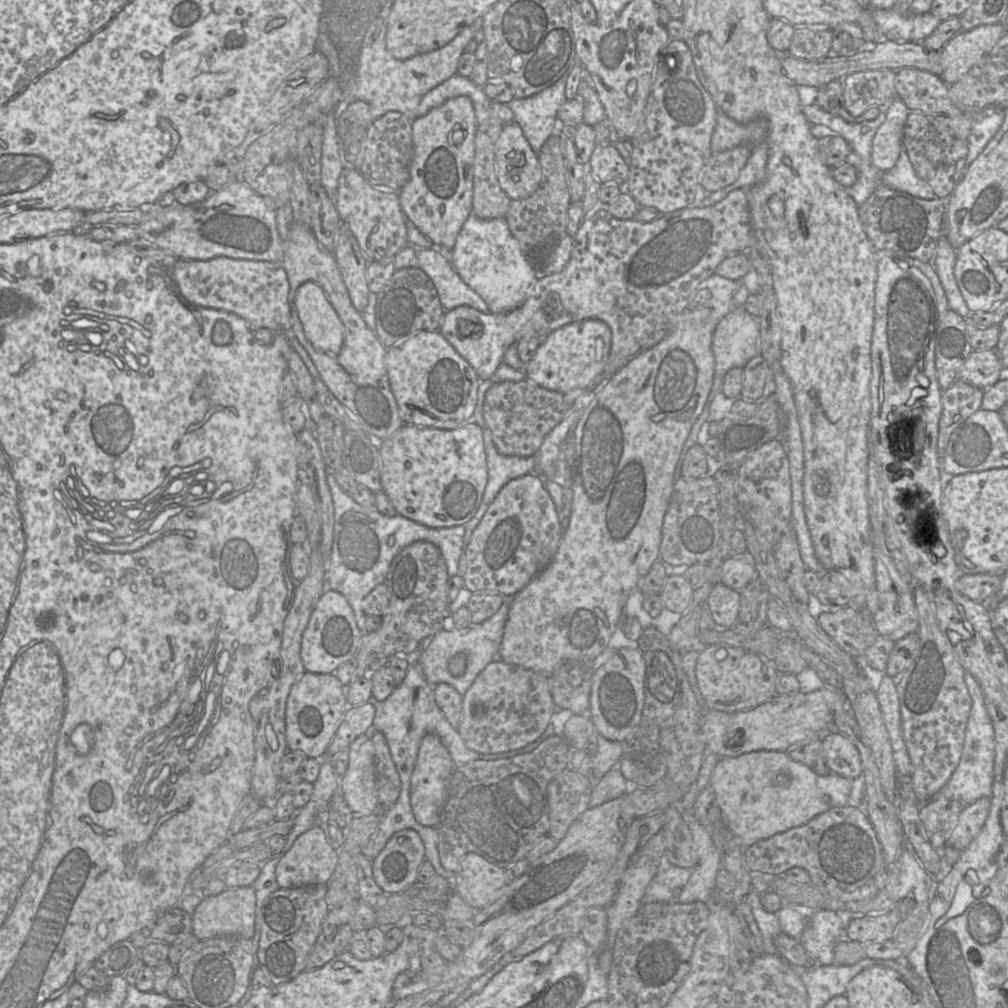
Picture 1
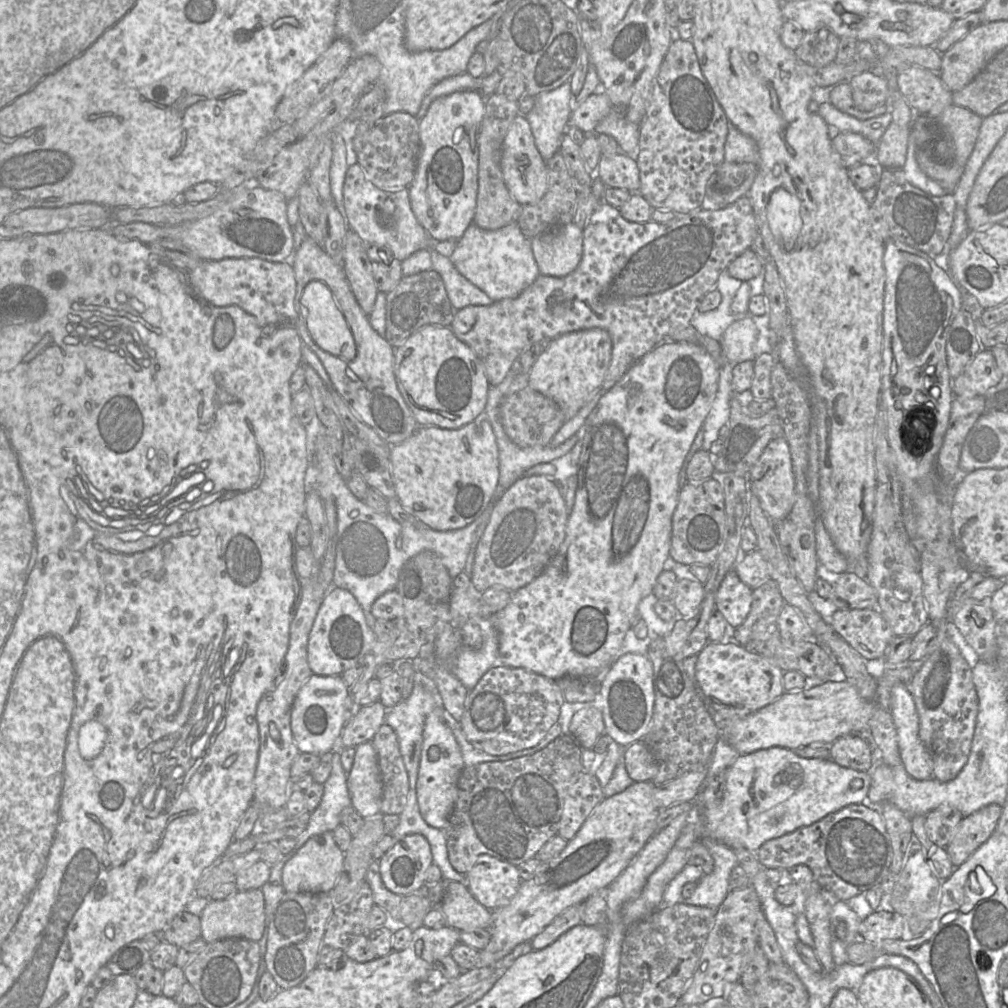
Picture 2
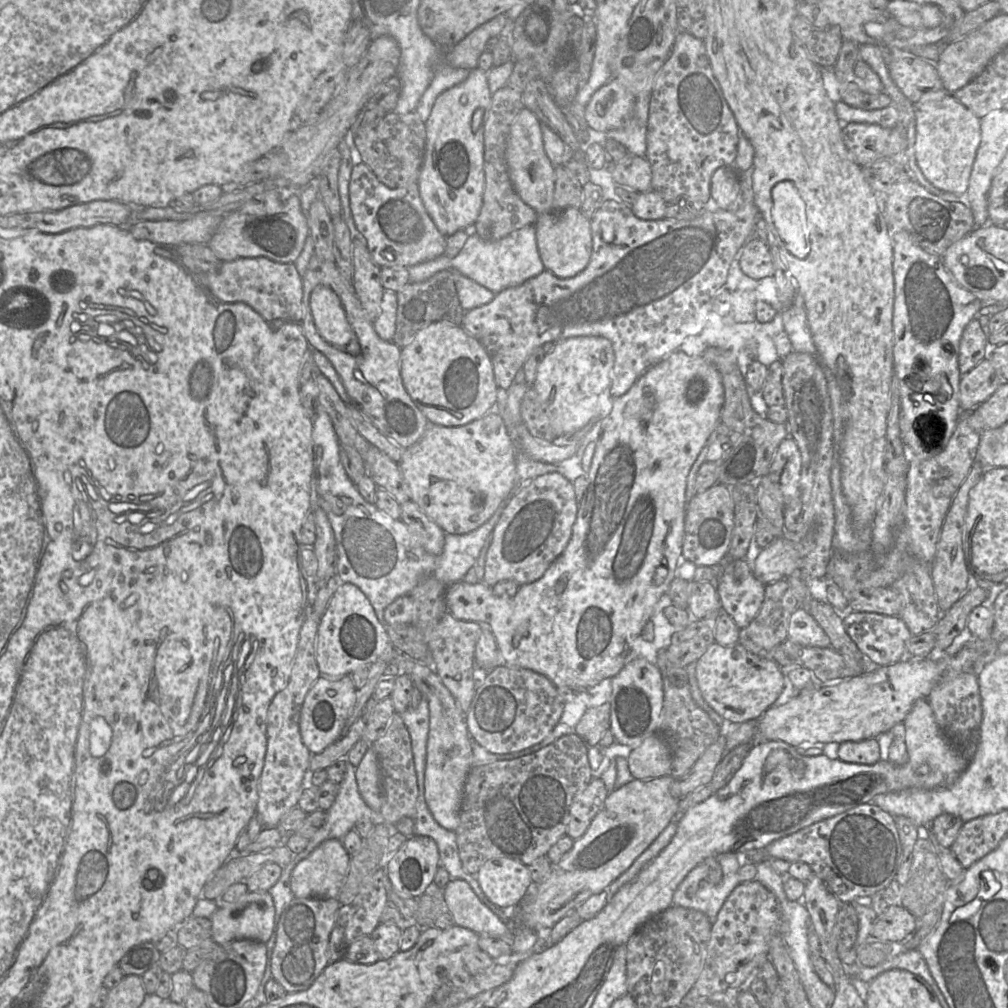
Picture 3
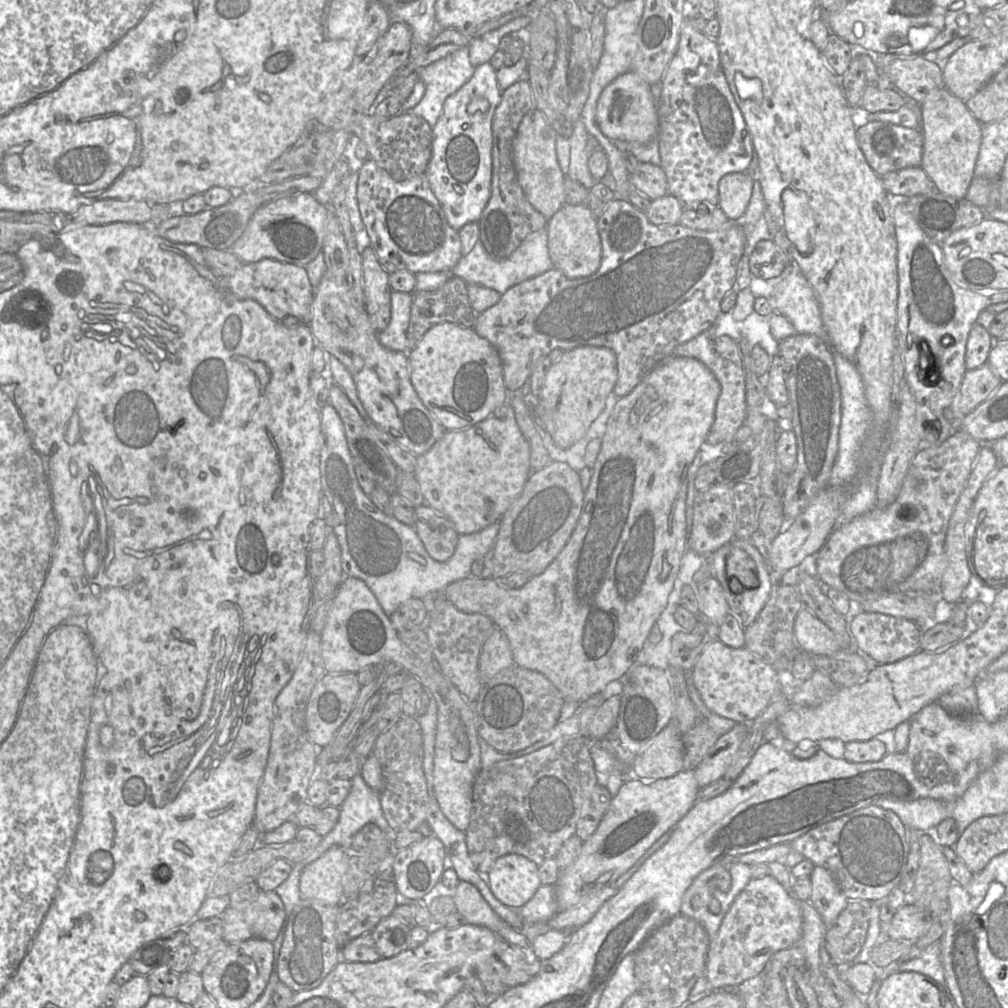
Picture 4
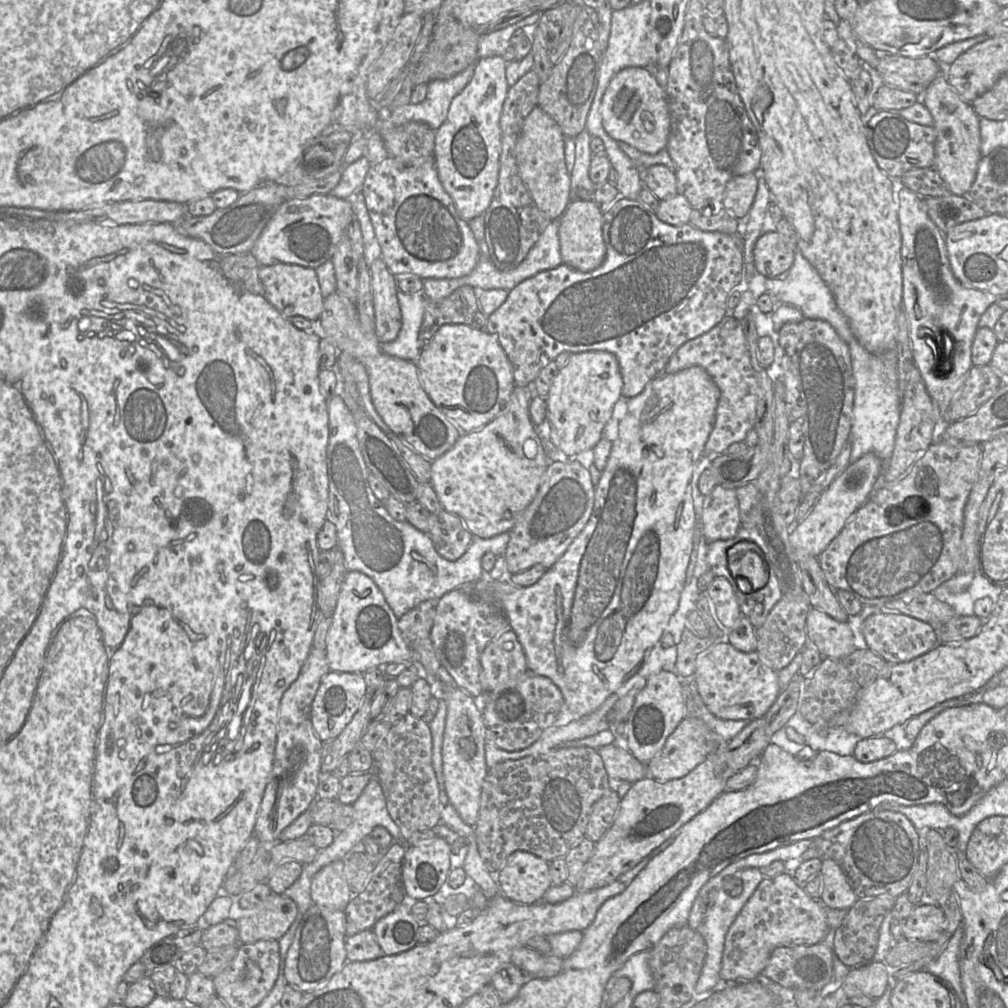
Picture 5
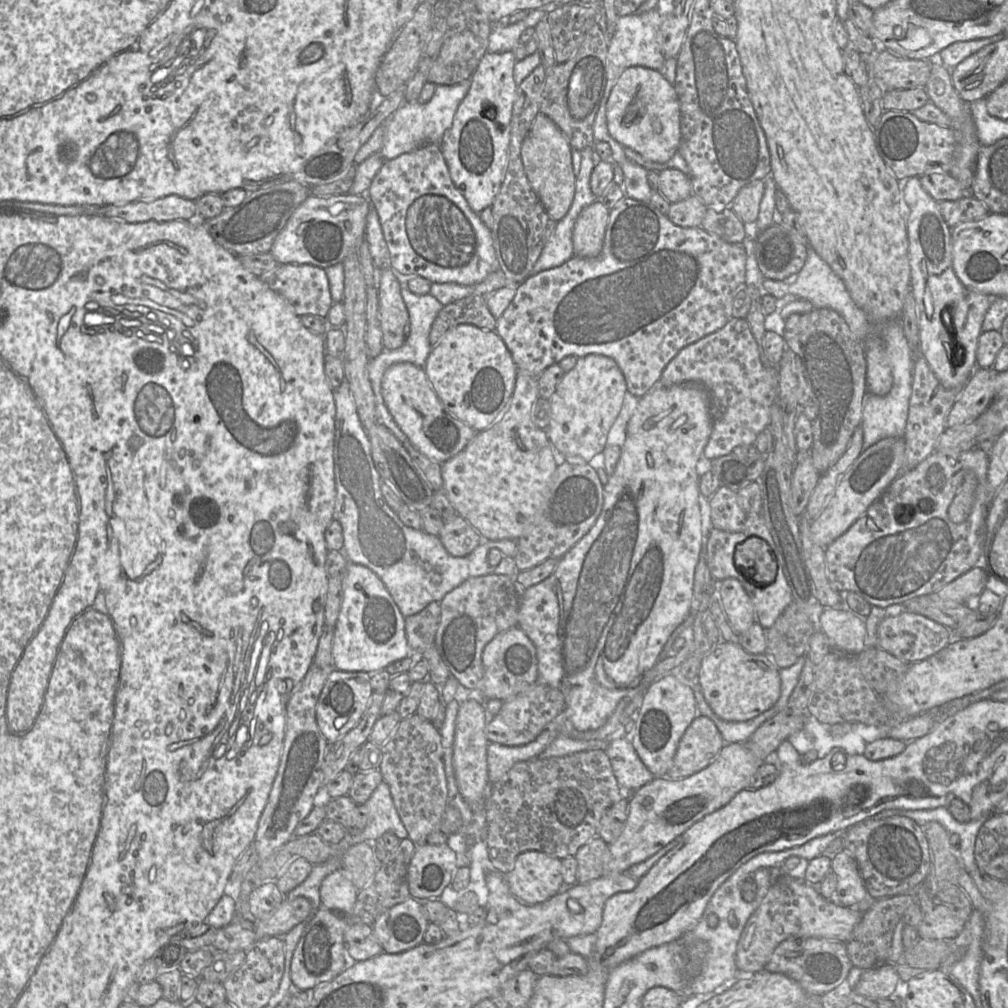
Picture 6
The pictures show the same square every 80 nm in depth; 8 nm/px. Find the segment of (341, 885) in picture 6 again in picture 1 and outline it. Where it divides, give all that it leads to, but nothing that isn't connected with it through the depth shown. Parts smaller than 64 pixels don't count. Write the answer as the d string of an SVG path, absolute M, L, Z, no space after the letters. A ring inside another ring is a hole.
M314 826L302 833L276 866L276 882L280 888L293 888L327 884L338 861L337 850L327 841L321 826Z

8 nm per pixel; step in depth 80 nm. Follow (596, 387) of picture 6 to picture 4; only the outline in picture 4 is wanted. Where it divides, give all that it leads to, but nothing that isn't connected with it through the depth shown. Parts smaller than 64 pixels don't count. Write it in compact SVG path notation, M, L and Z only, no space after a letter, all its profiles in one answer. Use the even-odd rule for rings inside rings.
M580 346L564 351L548 370L539 395L539 404L534 410L535 418L537 415L543 416L556 446L567 449L583 438L591 423L603 411L617 378L617 359L611 349Z

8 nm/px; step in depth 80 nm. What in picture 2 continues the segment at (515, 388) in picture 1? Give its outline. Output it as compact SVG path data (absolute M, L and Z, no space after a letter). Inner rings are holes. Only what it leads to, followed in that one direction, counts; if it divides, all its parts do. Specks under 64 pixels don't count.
M529 386L502 400L500 418L509 439L523 448L549 445L566 421L564 413L552 399Z

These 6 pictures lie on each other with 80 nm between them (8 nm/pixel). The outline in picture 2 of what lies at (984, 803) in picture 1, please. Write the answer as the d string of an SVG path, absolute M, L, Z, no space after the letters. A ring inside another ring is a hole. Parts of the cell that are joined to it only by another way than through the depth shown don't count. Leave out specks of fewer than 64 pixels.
M990 804L964 816L945 847L949 858L958 867L992 835L1002 813L1002 806Z

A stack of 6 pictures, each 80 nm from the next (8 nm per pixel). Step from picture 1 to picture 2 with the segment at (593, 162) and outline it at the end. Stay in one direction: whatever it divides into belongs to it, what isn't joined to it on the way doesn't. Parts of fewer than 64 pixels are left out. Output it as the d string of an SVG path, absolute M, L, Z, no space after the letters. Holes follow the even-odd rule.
M625 153L602 155L596 172L606 187L621 188L631 193L638 193L640 189L640 175L636 160Z

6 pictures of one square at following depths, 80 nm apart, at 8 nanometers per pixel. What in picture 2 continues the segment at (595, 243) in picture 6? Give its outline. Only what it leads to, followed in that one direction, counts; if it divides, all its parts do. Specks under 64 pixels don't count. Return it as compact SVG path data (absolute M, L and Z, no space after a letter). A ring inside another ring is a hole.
M570 222L534 237L531 243L540 274L564 277L581 261L583 229Z

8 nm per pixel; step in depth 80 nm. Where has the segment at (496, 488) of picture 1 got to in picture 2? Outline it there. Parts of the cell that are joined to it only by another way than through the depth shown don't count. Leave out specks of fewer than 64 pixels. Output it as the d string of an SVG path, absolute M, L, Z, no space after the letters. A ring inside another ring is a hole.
M500 412L495 417L488 418L496 437L499 451L499 479L497 489L489 502L488 506L475 520L475 533L480 526L486 526L495 505L498 503L504 492L525 472L541 463L550 463L553 460L566 455L570 450L581 441L581 430L566 440L559 446L535 446L530 449L521 450L515 448L508 441L507 435L501 423Z

